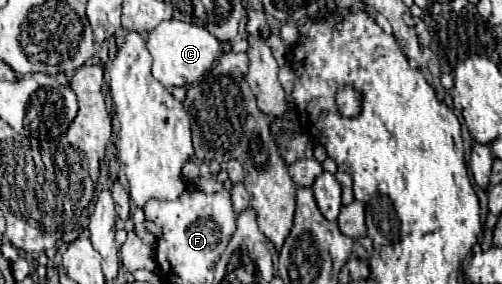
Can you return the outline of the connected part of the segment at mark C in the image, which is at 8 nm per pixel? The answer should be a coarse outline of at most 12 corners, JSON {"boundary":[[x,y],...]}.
{"boundary":[[166,20],[148,36],[166,88],[204,76],[222,56],[206,28]]}

